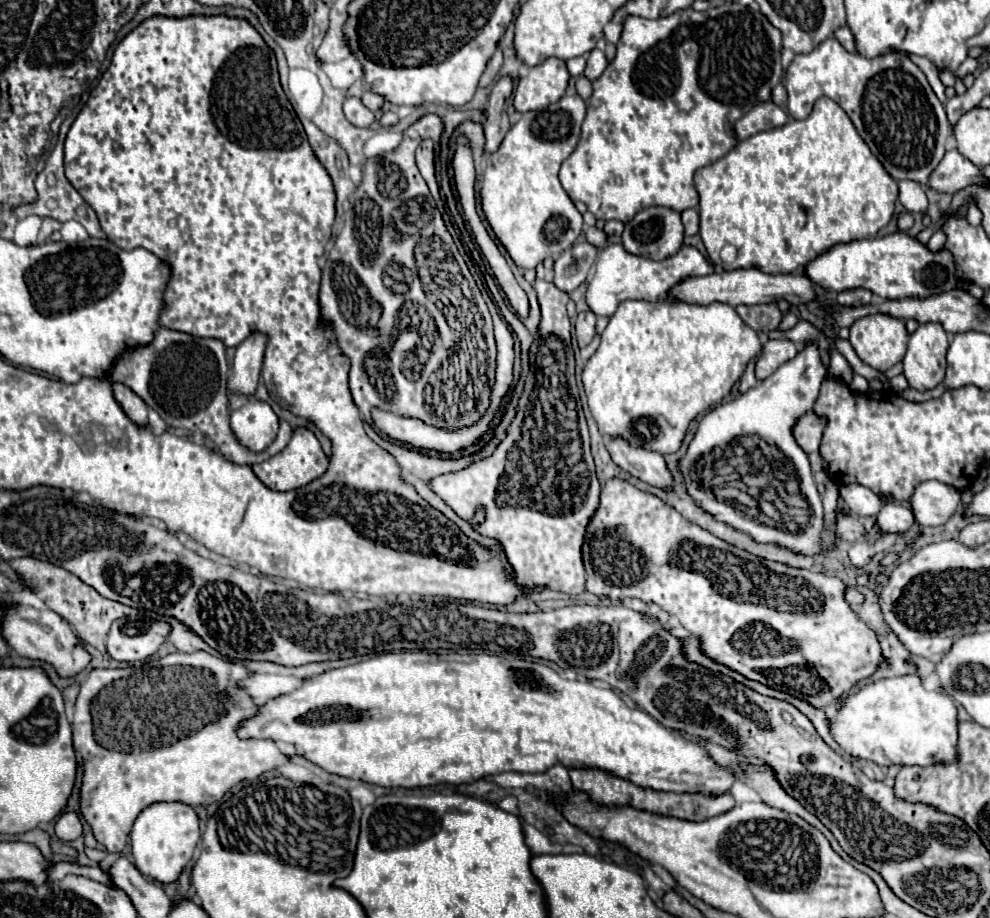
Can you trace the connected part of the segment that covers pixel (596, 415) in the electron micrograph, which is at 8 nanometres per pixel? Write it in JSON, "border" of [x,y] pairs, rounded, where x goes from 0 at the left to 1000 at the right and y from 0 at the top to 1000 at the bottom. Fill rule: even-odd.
{"border":[[[630,327],[622,342],[616,346],[612,359],[606,366],[606,377],[592,394],[588,405],[588,418],[594,434],[594,444],[598,455],[604,462],[608,475],[626,475],[640,486],[657,486],[667,495],[683,492],[695,471],[697,460],[729,438],[739,420],[752,407],[756,394],[766,388],[770,375],[766,364],[752,353],[743,338],[735,331],[675,331],[675,329],[651,329],[651,327]],[[655,453],[661,455],[667,466],[665,479],[653,484],[646,475],[640,473],[638,460]]]}

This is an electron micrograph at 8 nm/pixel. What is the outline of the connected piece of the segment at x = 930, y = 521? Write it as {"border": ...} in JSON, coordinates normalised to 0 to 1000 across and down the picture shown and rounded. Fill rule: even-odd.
{"border":[[[931,525],[921,542],[925,569],[931,573],[949,573],[970,553],[970,536],[958,527]]]}

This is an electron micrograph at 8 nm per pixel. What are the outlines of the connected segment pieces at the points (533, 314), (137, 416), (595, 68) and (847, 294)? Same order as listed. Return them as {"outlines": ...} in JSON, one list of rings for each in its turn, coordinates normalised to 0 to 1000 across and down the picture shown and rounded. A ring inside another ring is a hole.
{"outlines":[[[[527,303],[525,305],[525,309],[527,309],[527,314],[533,318],[533,325],[535,325],[535,344],[533,346],[529,346],[527,349],[527,353],[537,362],[537,364],[541,364],[543,362],[543,353],[545,353],[545,336],[543,336],[543,329],[541,329],[541,318],[539,318],[539,314]]],[[[121,416],[113,418],[113,427],[115,427],[117,438],[125,447],[125,451],[137,464],[147,464],[149,462],[149,442],[145,440],[145,436],[141,436],[141,431],[137,431],[129,420],[125,420]]],[[[600,52],[600,54],[596,57],[596,61],[594,61],[590,83],[592,83],[594,87],[602,87],[602,85],[612,76],[612,72],[614,72],[614,68],[612,68],[610,57],[608,57],[608,54],[604,54],[604,52]]],[[[865,314],[865,316],[853,316],[844,322],[844,329],[848,333],[859,333],[859,336],[867,336],[873,331],[881,329],[881,318],[873,316],[873,314]]]]}

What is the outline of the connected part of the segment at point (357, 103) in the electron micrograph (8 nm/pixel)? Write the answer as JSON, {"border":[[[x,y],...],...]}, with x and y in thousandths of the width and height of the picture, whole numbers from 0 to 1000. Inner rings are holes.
{"border":[[[349,107],[349,111],[347,111],[347,124],[362,139],[372,139],[380,131],[380,124],[376,120],[372,120],[366,113],[364,107]]]}

